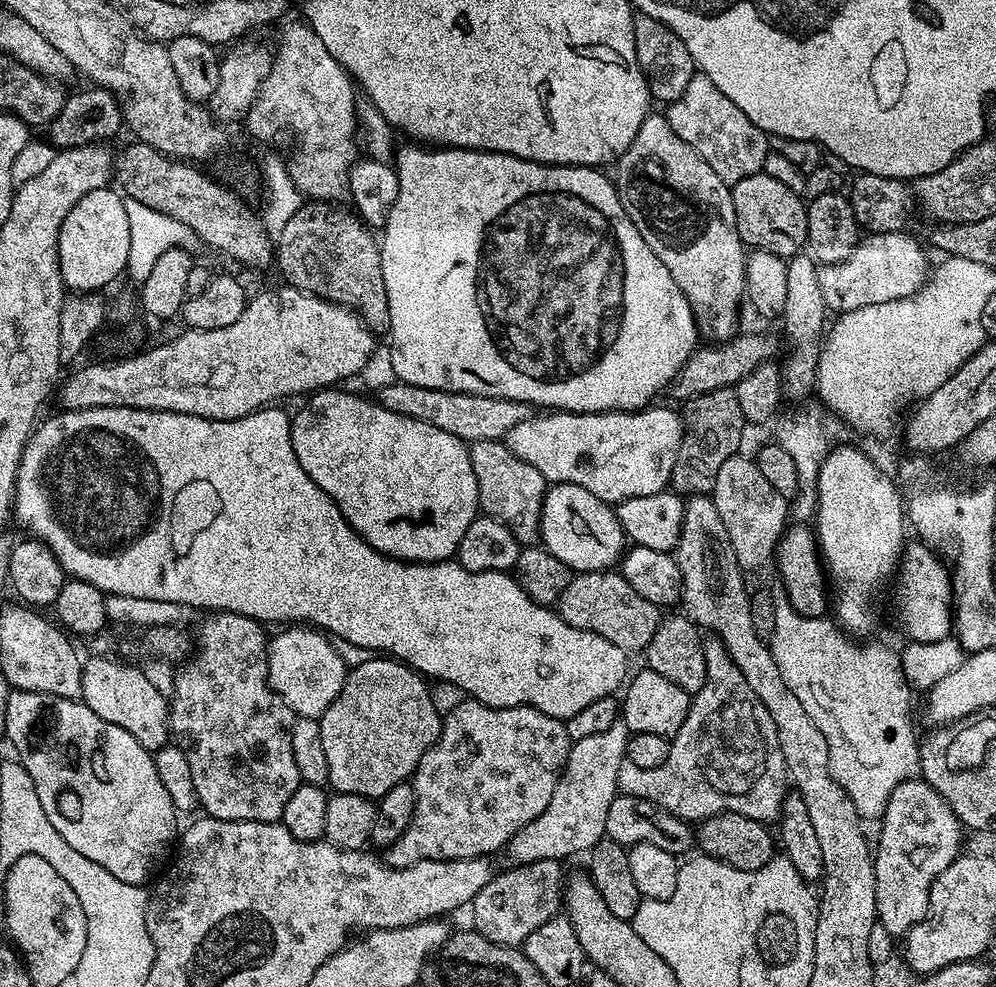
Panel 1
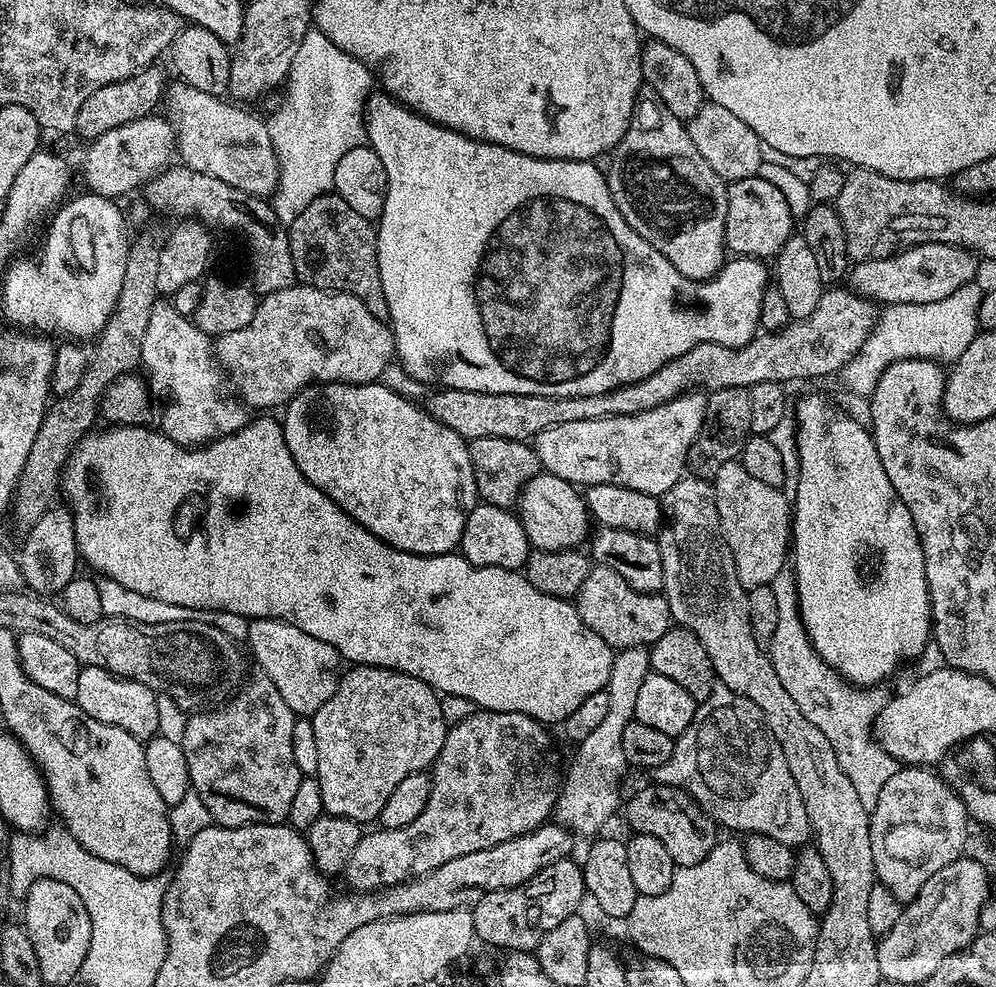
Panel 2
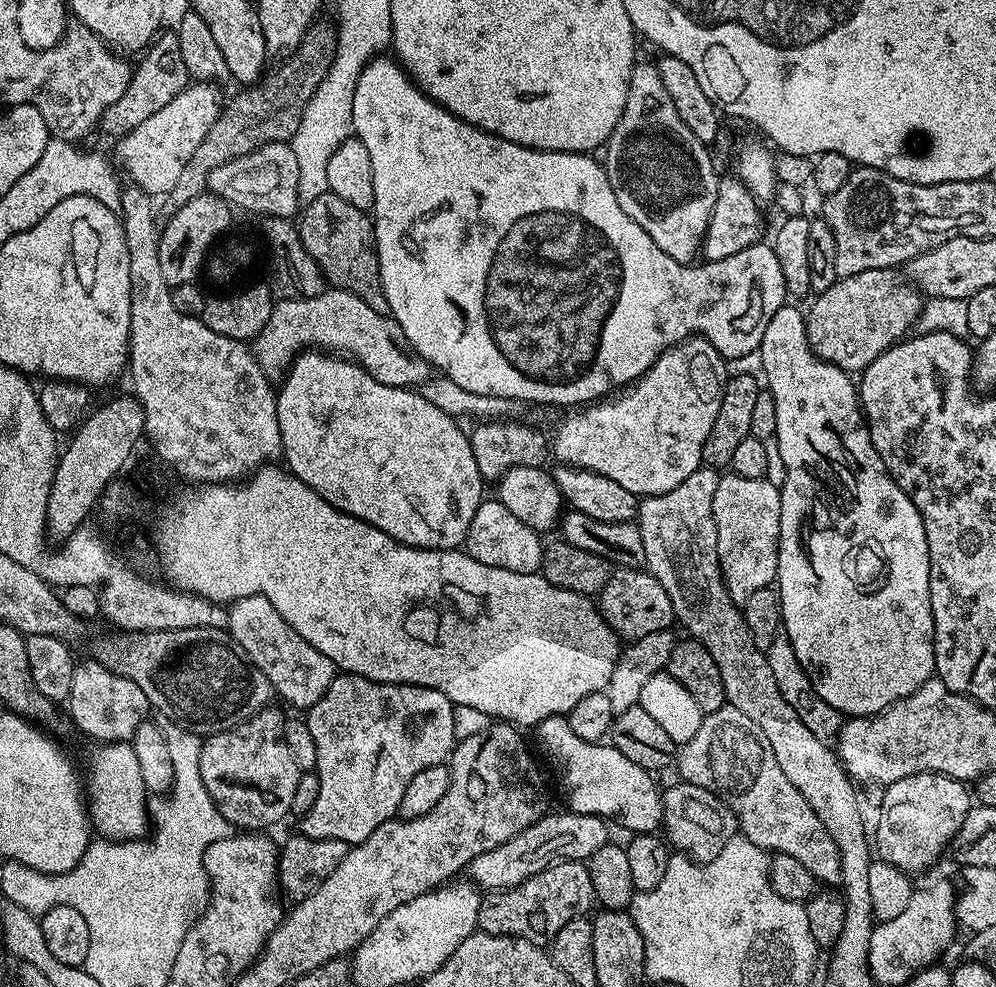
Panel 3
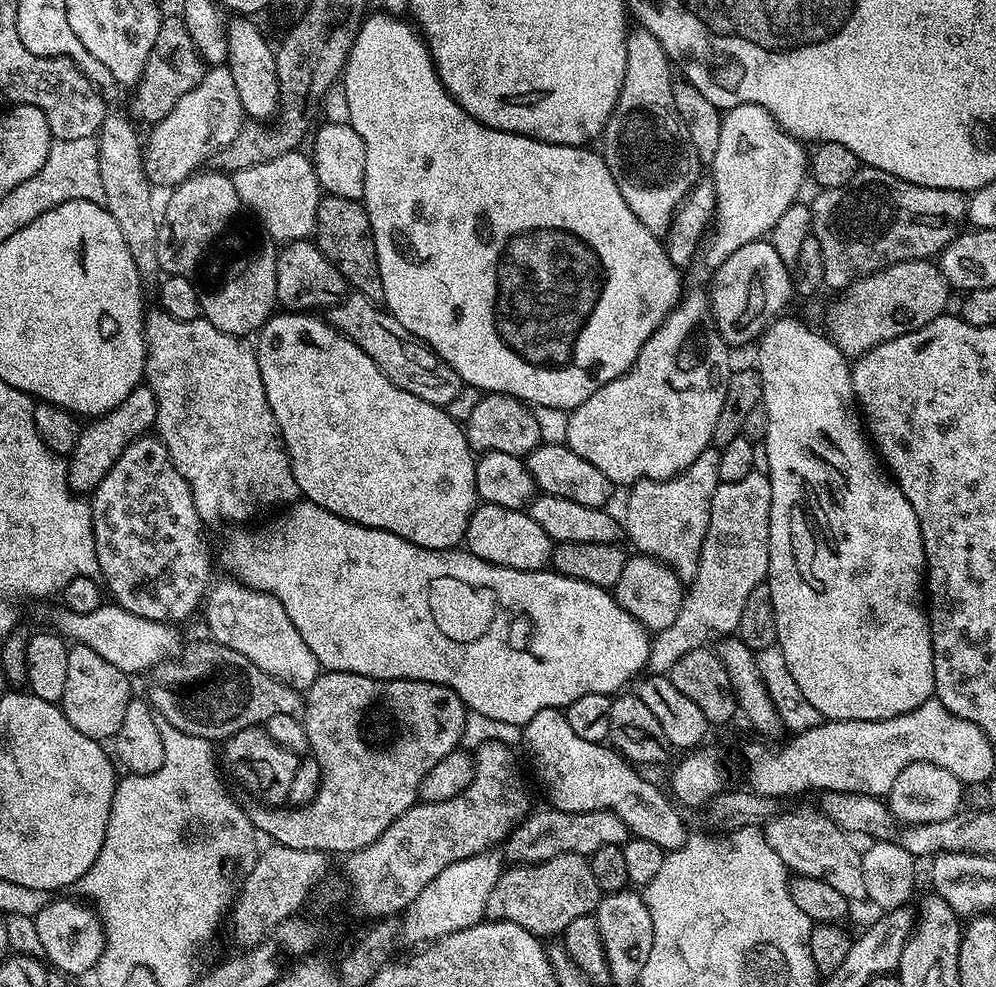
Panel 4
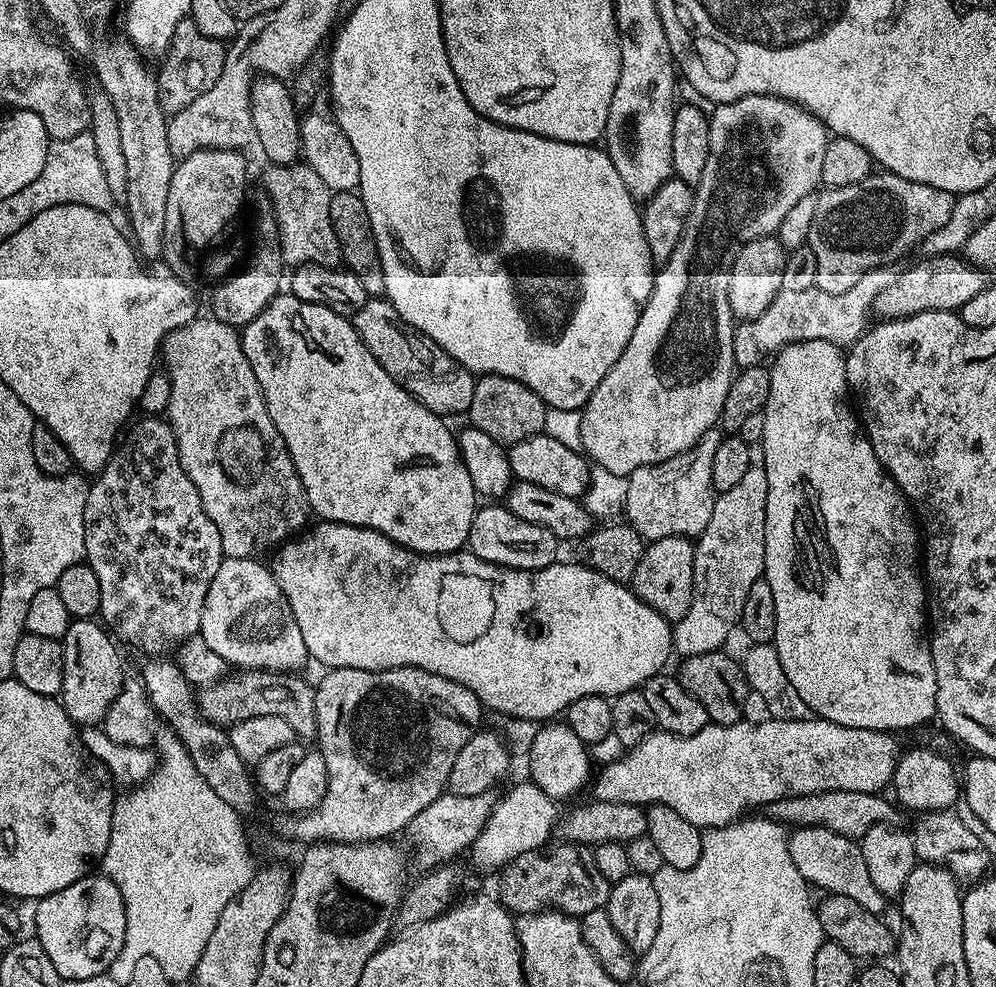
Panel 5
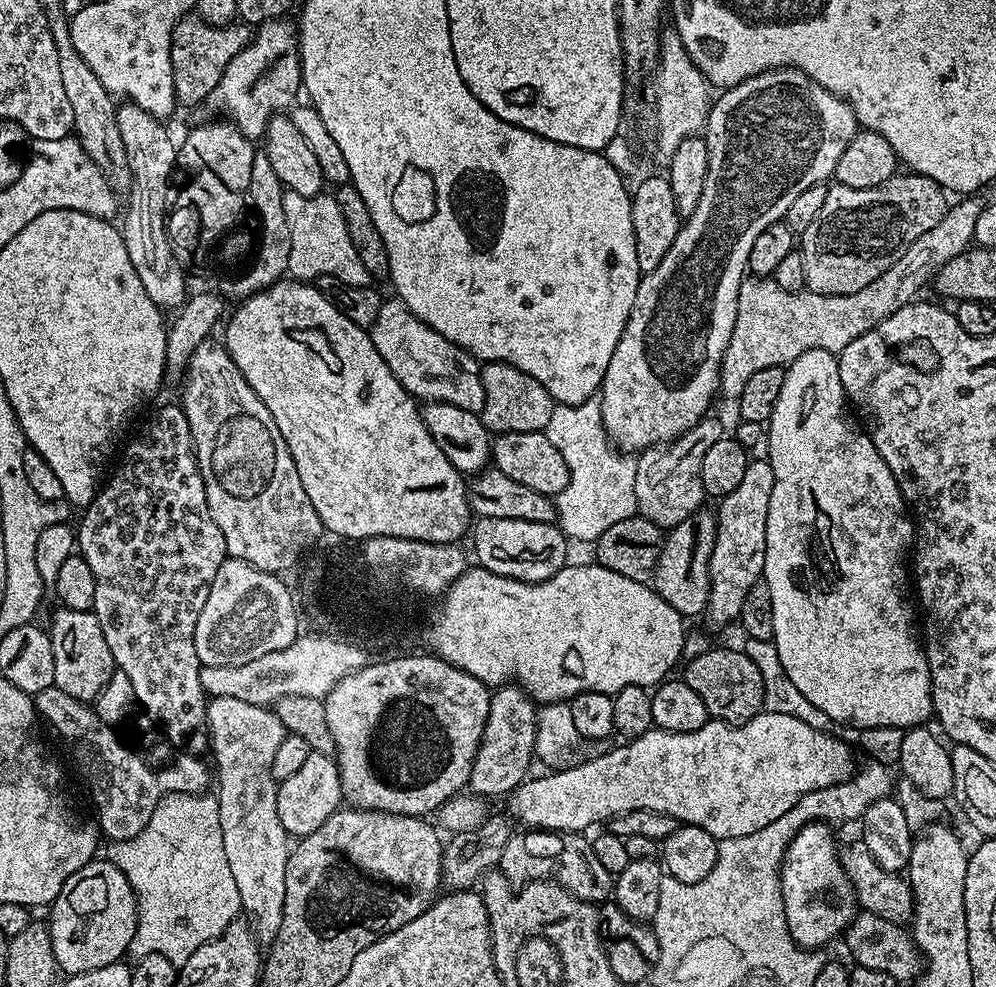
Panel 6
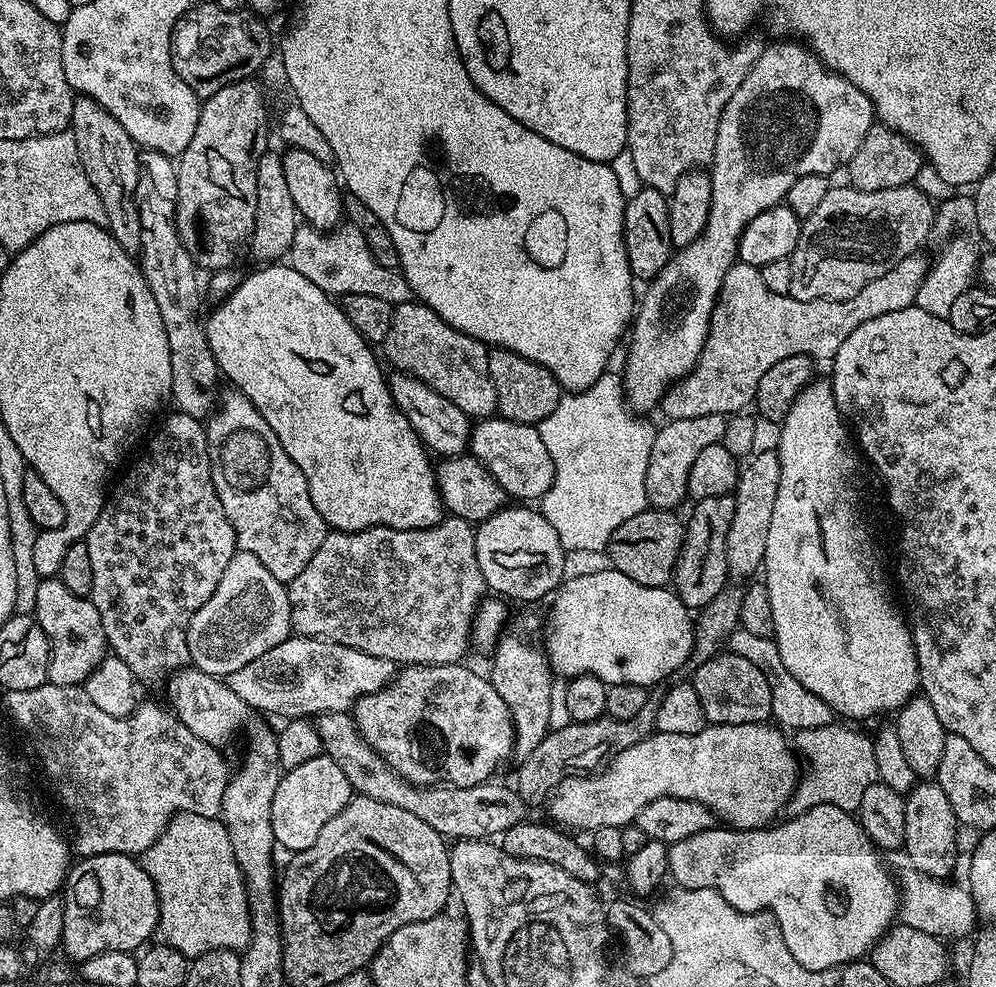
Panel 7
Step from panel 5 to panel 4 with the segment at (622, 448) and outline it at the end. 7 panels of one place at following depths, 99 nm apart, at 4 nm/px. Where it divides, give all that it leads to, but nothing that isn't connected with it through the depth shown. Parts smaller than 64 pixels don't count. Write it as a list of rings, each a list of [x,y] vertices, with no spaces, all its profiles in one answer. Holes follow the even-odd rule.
[[[743,104],[727,109],[720,117],[718,130],[718,151],[710,161],[710,179],[716,195],[716,211],[712,213],[710,231],[702,244],[702,260],[709,264],[709,269],[715,270],[734,250],[744,244],[767,237],[774,222],[782,218],[782,213],[797,203],[800,187],[810,172],[810,156],[805,145],[795,140],[782,126],[764,109],[757,104]],[[707,291],[692,292],[668,313],[642,346],[635,364],[614,382],[594,390],[586,402],[568,412],[566,443],[578,458],[586,458],[590,466],[598,466],[613,485],[631,486],[638,480],[665,480],[677,476],[702,450],[712,444],[714,422],[726,398],[730,375],[728,368],[730,346],[722,338],[712,317],[712,306]]]

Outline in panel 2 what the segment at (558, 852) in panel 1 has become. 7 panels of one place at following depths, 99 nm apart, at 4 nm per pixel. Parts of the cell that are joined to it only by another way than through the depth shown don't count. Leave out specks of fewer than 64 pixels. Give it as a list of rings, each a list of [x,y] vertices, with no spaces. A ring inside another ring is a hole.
[[[621,648],[613,655],[606,689],[610,694],[610,707],[606,719],[600,723],[598,730],[594,730],[575,745],[576,757],[568,768],[568,776],[566,772],[560,785],[554,820],[577,837],[592,838],[603,833],[603,828],[607,826],[608,819],[615,814],[616,807],[617,812],[621,807],[619,780],[623,778],[624,768],[626,769],[626,761],[622,754],[622,730],[626,730],[626,726],[634,719],[638,693],[642,681],[648,677],[650,671],[649,653],[648,648]]]

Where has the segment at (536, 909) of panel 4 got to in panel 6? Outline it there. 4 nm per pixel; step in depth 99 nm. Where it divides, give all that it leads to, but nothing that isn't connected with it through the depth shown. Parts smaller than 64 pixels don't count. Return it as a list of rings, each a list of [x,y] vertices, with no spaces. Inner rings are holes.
[[[524,830],[513,831],[512,836],[506,843],[505,850],[502,851],[498,871],[508,879],[509,884],[513,886],[531,884],[537,874],[544,873],[551,874],[555,883],[562,885],[565,890],[572,892],[579,900],[584,900],[587,904],[599,905],[613,895],[614,877],[610,874],[610,870],[605,870],[599,864],[598,857],[594,855],[592,849],[592,841],[587,835],[561,835],[559,837],[560,844],[549,846],[548,857],[544,861],[535,860],[532,857],[532,852],[528,849],[527,835],[529,836],[529,833]],[[548,872],[553,872],[553,874]]]

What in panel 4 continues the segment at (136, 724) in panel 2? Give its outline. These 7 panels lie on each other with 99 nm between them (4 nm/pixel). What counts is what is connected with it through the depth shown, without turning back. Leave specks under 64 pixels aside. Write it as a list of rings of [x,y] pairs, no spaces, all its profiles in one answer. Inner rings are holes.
[[[73,643],[68,649],[68,667],[66,673],[66,694],[62,694],[59,705],[64,709],[66,718],[74,730],[82,730],[90,738],[101,742],[115,737],[118,726],[122,726],[122,717],[126,706],[134,698],[129,673],[110,666],[102,654],[96,654],[90,646]]]

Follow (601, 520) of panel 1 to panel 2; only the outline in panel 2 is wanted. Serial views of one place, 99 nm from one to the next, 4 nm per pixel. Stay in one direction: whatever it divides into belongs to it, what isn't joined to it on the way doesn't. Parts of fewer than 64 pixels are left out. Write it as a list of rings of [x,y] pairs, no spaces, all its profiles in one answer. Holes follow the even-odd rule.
[[[540,471],[537,476],[530,478],[522,490],[518,501],[518,515],[522,526],[526,530],[529,545],[536,550],[566,550],[567,548],[579,549],[580,543],[587,541],[590,536],[590,517],[588,507],[584,501],[581,489],[577,485],[566,482],[549,472]]]

